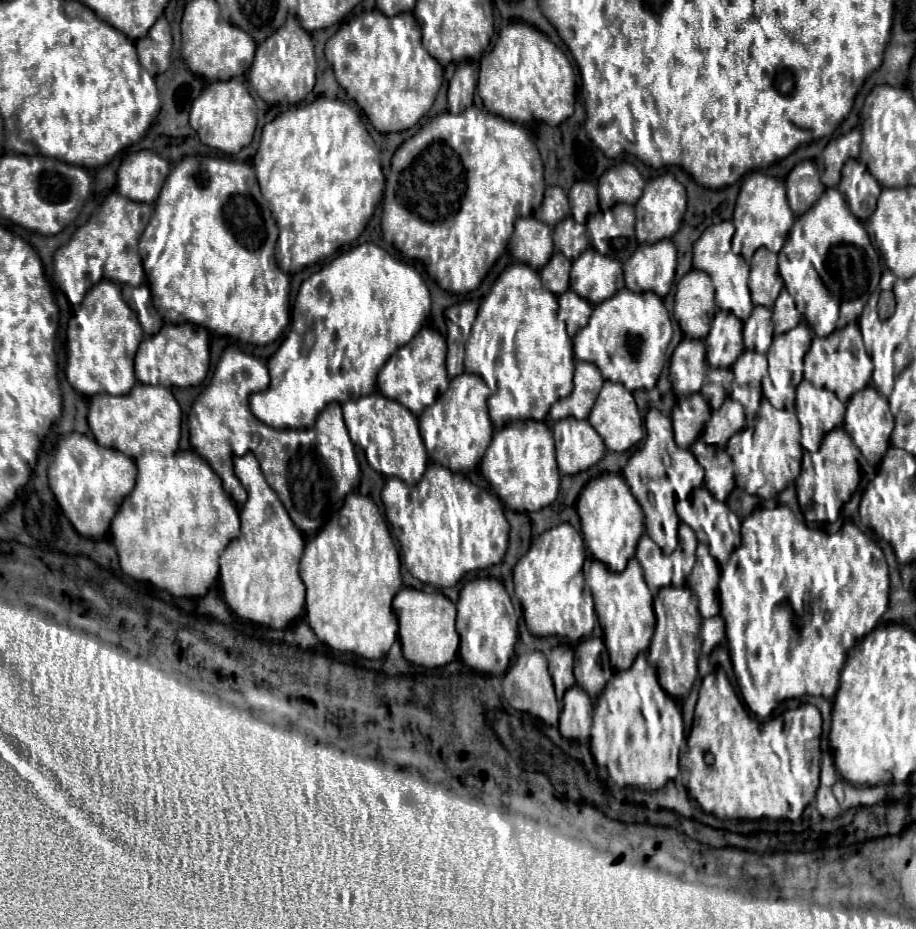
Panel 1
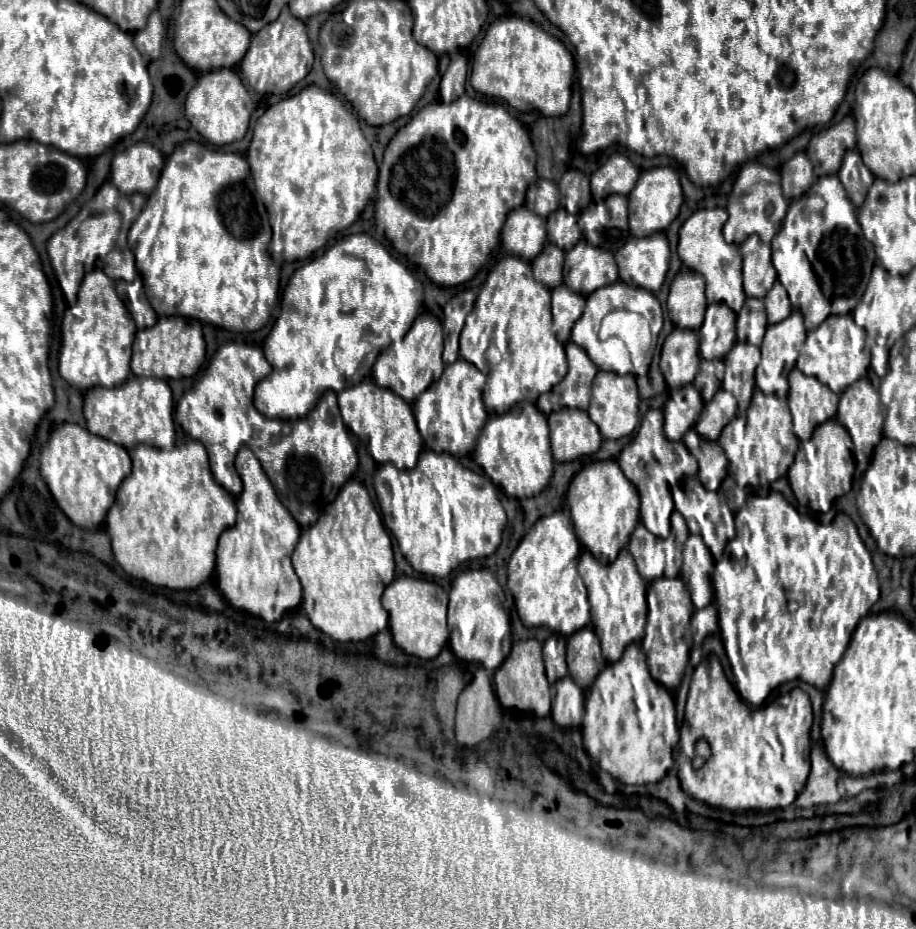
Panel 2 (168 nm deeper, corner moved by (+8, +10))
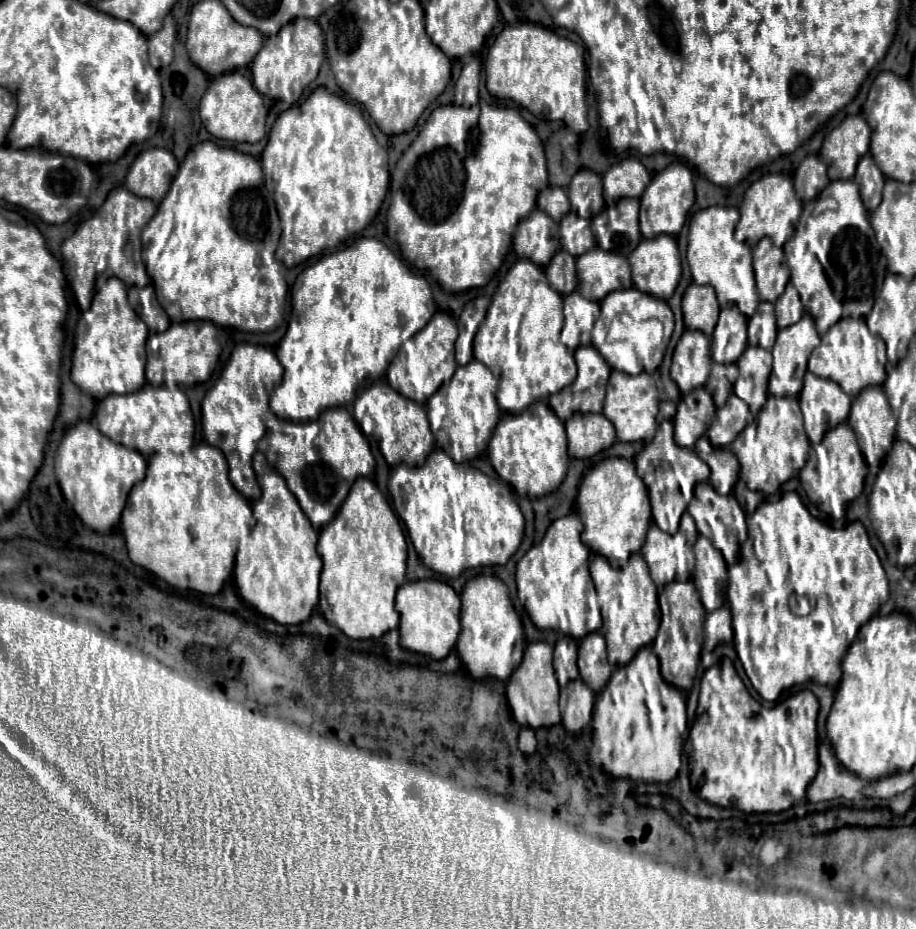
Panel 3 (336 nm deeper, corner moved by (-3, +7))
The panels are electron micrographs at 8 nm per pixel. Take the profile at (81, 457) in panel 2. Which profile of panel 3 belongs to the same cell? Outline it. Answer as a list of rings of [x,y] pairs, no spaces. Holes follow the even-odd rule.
[[[79,421],[68,429],[55,457],[55,475],[65,499],[79,519],[97,533],[109,533],[119,523],[127,495],[145,477],[145,469],[147,461],[139,451],[113,443],[89,421]]]

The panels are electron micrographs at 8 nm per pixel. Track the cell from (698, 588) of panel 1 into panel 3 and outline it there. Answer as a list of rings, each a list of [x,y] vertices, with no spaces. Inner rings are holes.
[[[699,537],[695,543],[695,570],[692,580],[701,595],[707,611],[715,611],[725,605],[727,595],[727,563],[723,555],[711,545],[707,537]]]

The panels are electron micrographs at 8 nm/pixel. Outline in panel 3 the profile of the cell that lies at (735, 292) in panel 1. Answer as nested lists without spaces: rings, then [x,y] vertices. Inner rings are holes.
[[[707,207],[697,211],[689,221],[689,247],[687,263],[697,285],[711,285],[717,293],[719,305],[735,305],[743,315],[751,317],[757,309],[759,295],[755,289],[751,247],[735,241],[733,229],[739,221],[739,211],[735,207]]]

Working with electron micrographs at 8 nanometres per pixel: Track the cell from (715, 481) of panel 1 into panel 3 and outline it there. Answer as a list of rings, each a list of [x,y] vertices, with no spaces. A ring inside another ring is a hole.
[[[705,435],[695,443],[695,451],[709,465],[709,469],[711,469],[709,481],[715,487],[715,491],[719,495],[729,495],[733,491],[733,485],[739,475],[737,457],[727,447],[719,449],[719,447],[711,445],[711,441],[707,441]]]

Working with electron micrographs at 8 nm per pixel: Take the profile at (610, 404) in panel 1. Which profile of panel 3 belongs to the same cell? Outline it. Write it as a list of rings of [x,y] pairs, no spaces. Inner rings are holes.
[[[621,371],[611,373],[606,387],[603,415],[615,425],[619,441],[651,441],[657,429],[655,423],[657,405],[659,405],[657,387],[647,373],[639,373],[635,377]]]

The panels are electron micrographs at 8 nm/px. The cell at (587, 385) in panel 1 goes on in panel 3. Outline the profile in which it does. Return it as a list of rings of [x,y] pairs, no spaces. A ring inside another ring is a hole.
[[[581,345],[575,349],[575,361],[577,361],[577,369],[579,369],[577,379],[569,387],[565,387],[563,391],[549,397],[549,405],[561,421],[567,421],[577,411],[599,413],[603,407],[603,399],[605,399],[605,385],[607,385],[611,367],[605,363],[605,359],[599,355],[599,351],[591,345]]]

